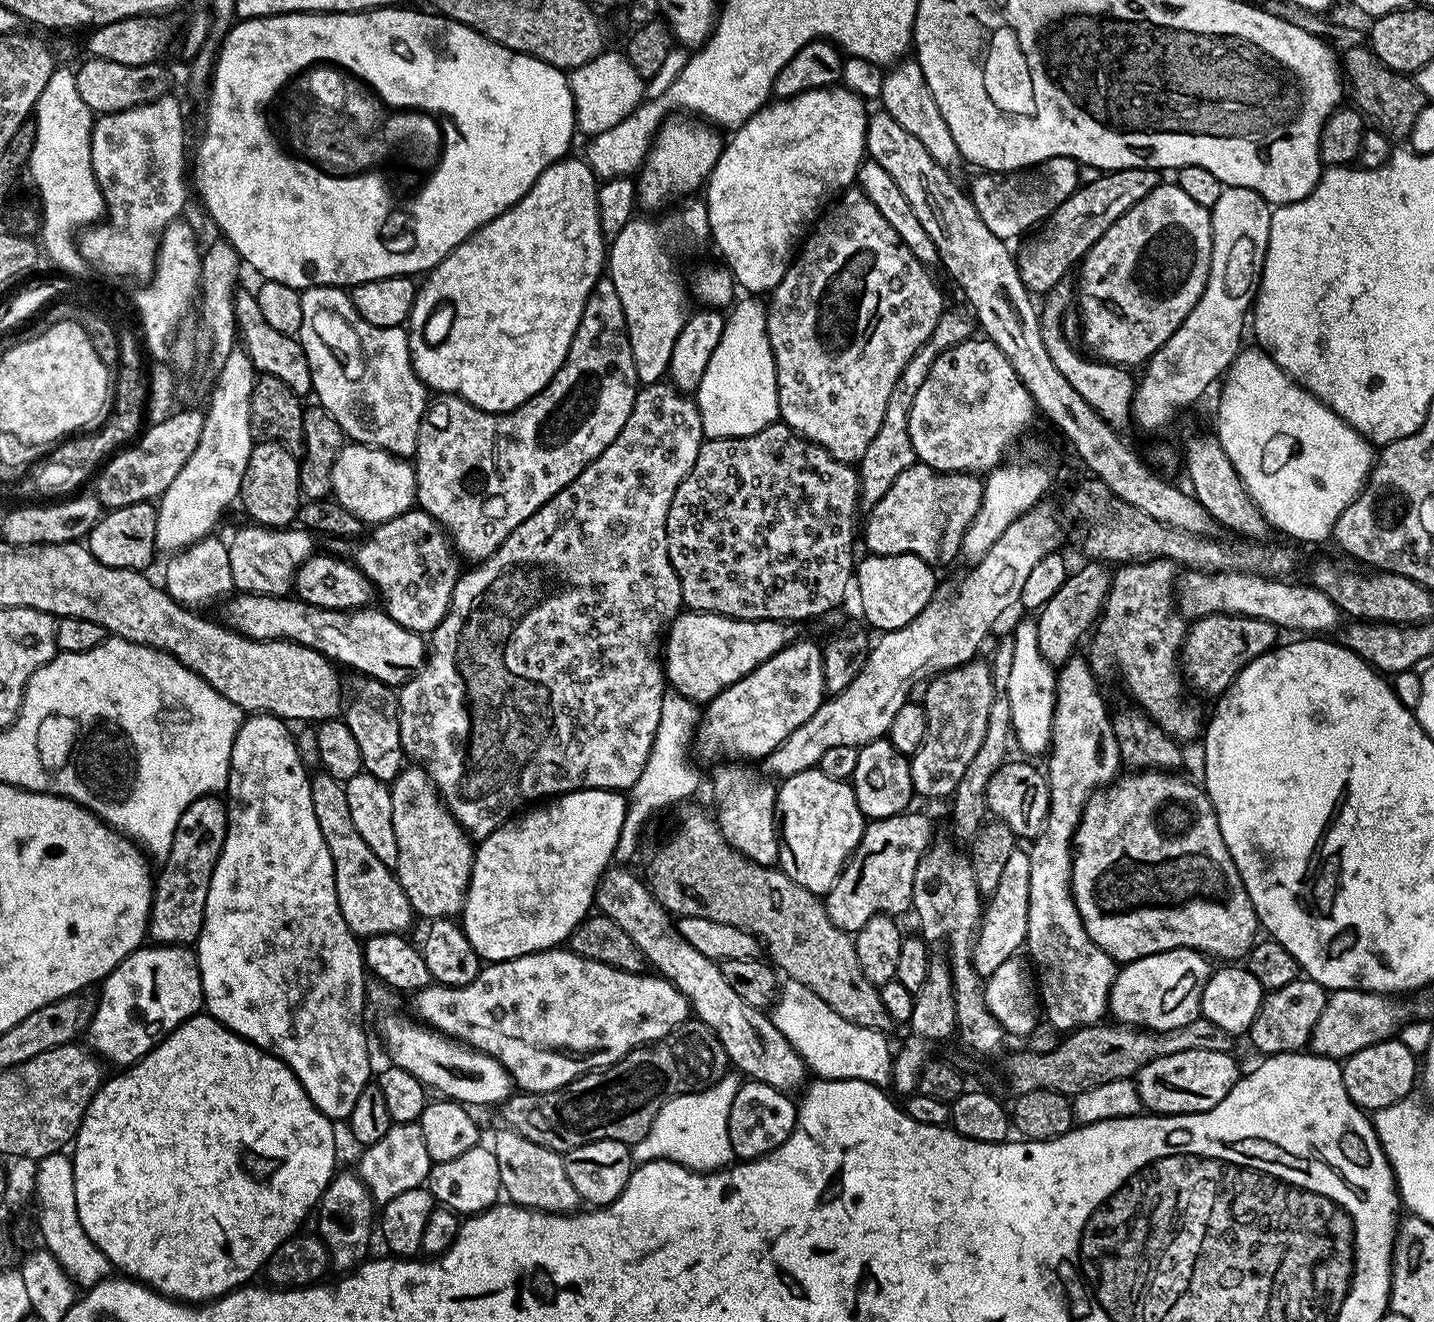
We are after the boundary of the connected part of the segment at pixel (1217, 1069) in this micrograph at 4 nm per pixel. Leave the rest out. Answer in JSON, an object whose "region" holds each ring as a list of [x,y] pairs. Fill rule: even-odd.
{"region":[[[1182,1050],[1182,1054],[1166,1054],[1166,1058],[1146,1062],[1134,1077],[1141,1105],[1149,1113],[1162,1116],[1205,1112],[1218,1106],[1238,1079],[1234,1057],[1232,1052],[1217,1054],[1214,1050]]]}

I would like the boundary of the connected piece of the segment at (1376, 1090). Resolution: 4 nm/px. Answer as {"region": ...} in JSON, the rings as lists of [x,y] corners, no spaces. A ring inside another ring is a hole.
{"region":[[[1400,1038],[1383,1040],[1374,1046],[1366,1046],[1366,1050],[1358,1050],[1358,1054],[1348,1057],[1342,1064],[1342,1082],[1346,1086],[1346,1094],[1360,1108],[1375,1114],[1380,1108],[1390,1106],[1399,1100],[1409,1099],[1413,1095],[1412,1087],[1418,1084],[1418,1056],[1411,1052]]]}

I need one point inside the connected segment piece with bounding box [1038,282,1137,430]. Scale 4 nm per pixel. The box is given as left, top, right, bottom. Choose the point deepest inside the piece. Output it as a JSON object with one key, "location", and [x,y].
{"location":[1108,388]}

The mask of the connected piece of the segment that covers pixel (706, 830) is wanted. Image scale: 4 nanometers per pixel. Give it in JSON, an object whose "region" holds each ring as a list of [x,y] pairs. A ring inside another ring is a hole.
{"region":[[[704,812],[686,813],[668,844],[662,845],[649,858],[646,883],[654,899],[669,914],[710,918],[726,926],[738,926],[738,930],[746,930],[755,936],[766,949],[767,959],[787,979],[802,982],[802,986],[814,990],[814,994],[818,994],[830,1010],[846,1018],[846,1022],[885,1034],[891,1033],[891,1028],[894,1028],[894,1021],[890,1014],[886,1014],[886,1006],[882,1006],[879,987],[870,983],[866,974],[862,974],[862,966],[858,966],[855,939],[830,922],[823,899],[817,893],[798,886],[798,882],[791,880],[779,867],[750,862],[750,858],[731,848],[713,817],[711,820]]]}

